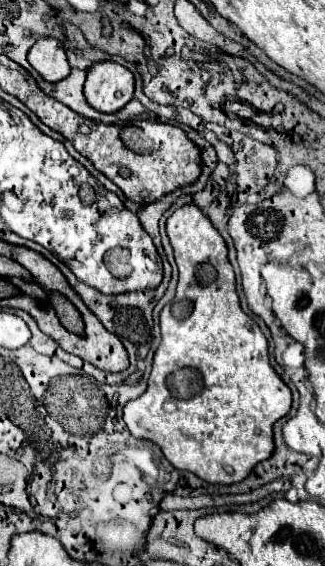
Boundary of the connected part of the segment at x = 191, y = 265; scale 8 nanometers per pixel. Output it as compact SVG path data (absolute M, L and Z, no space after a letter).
M182 205L178 207L166 221L166 231L168 231L168 237L170 237L170 243L174 247L174 257L176 257L176 265L178 265L178 273L180 273L180 279L178 279L178 287L176 287L176 297L162 309L160 313L160 331L162 331L162 341L160 341L160 347L156 349L154 353L154 367L152 367L152 373L150 373L150 379L148 379L148 389L146 393L142 393L138 399L132 399L126 403L124 407L124 423L128 425L132 437L138 437L138 439L150 439L154 441L164 457L176 467L176 469L182 469L182 471L190 471L194 475L198 475L200 479L204 481L210 481L210 483L222 483L222 485L230 485L230 483L238 483L242 479L248 477L248 473L252 471L254 465L258 465L260 461L268 459L272 449L274 449L274 441L272 441L272 425L284 417L288 411L290 411L290 405L292 405L292 393L288 389L288 385L278 377L278 373L272 369L270 365L270 359L268 359L268 341L262 333L262 329L258 327L258 323L254 323L240 307L240 301L238 301L238 295L236 295L236 283L234 283L234 269L228 261L228 247L226 247L226 241L222 239L222 235L216 231L216 227L212 225L212 221L194 205Z

